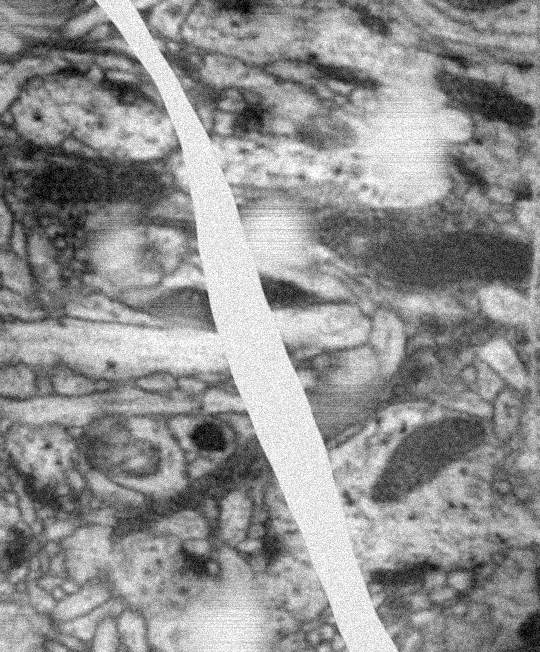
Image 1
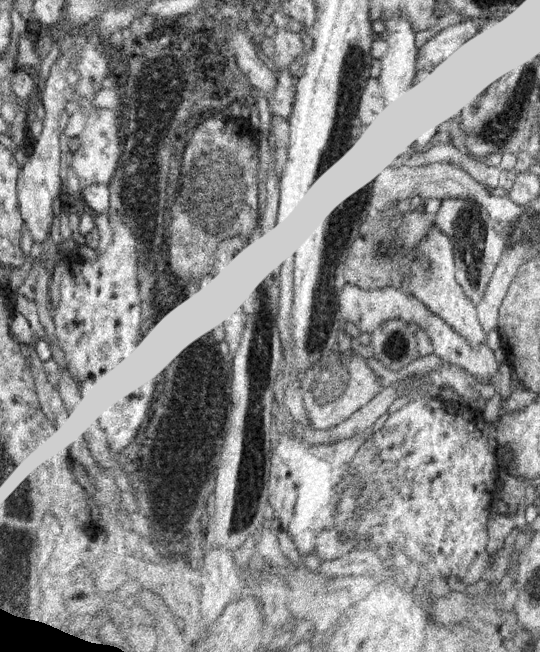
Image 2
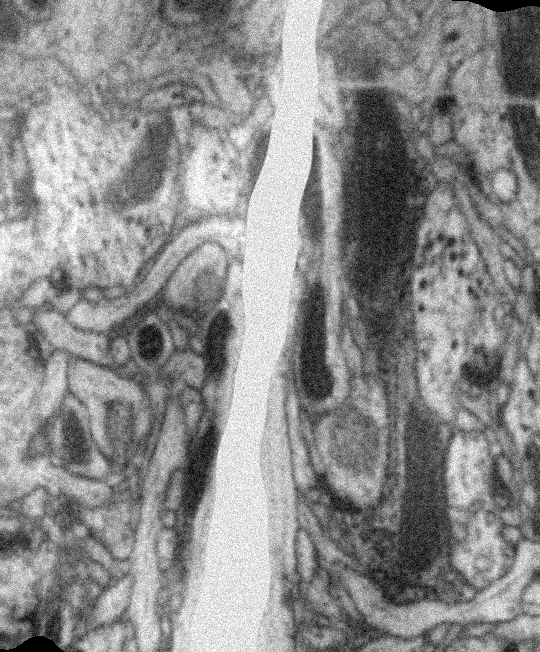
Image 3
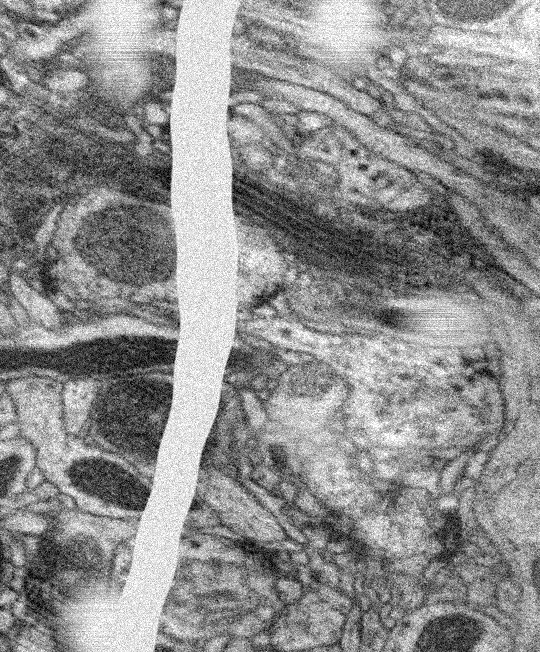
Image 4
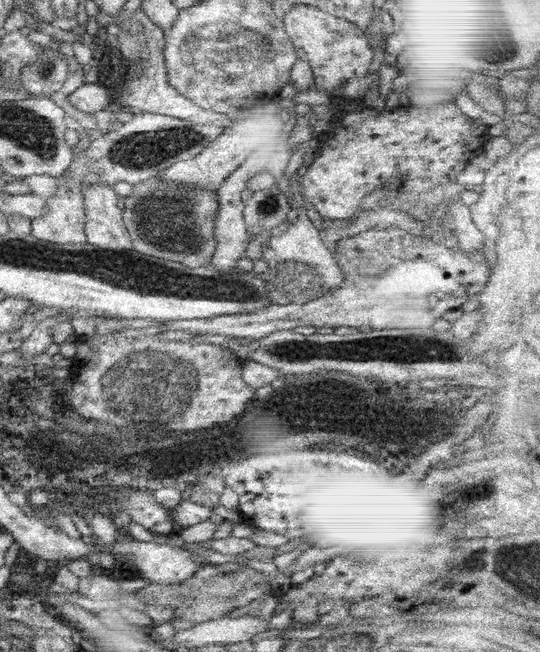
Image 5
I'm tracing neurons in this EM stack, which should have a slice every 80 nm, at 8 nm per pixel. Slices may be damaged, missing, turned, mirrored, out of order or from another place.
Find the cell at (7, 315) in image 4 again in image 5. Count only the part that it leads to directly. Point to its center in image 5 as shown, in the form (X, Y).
(2, 317)

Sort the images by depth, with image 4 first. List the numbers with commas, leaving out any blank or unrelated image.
4, 5, 2, 3, 1

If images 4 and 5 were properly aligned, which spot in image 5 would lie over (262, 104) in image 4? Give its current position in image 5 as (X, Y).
(204, 544)

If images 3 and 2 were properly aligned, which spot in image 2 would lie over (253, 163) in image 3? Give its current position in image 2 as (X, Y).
(257, 500)

